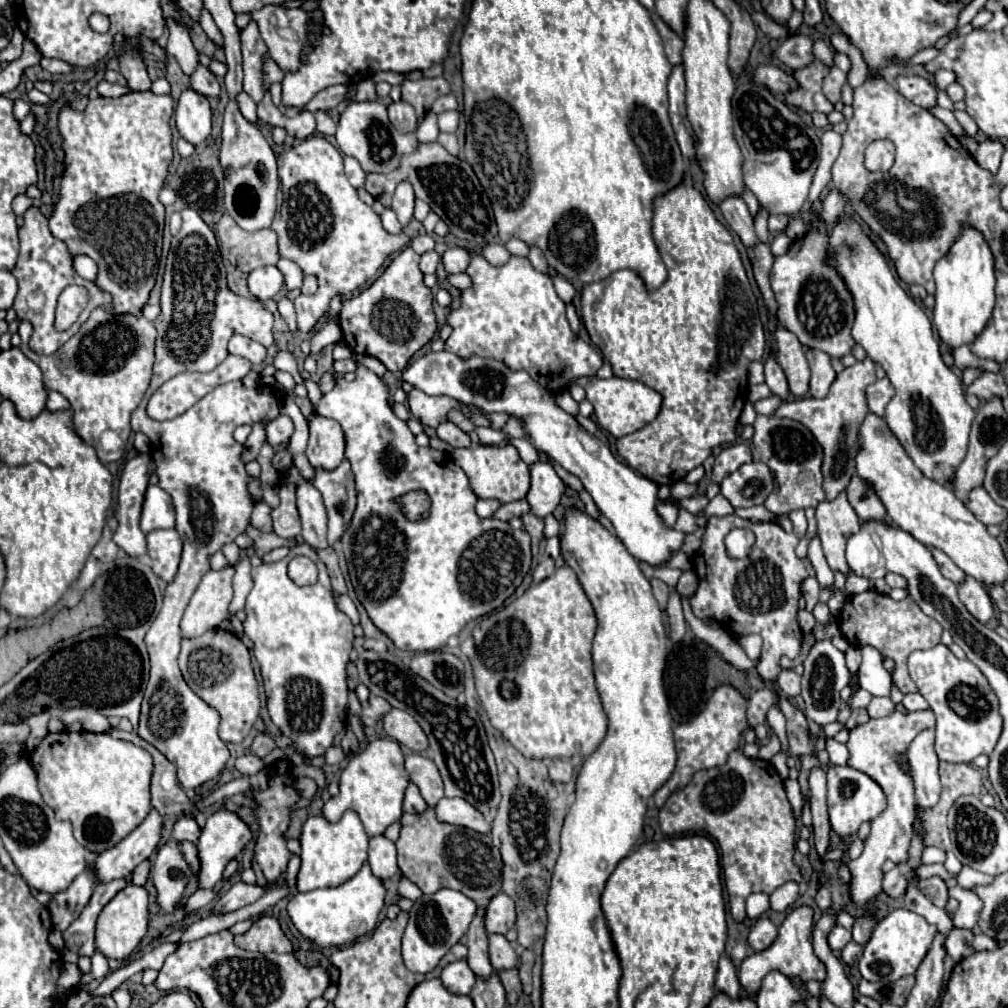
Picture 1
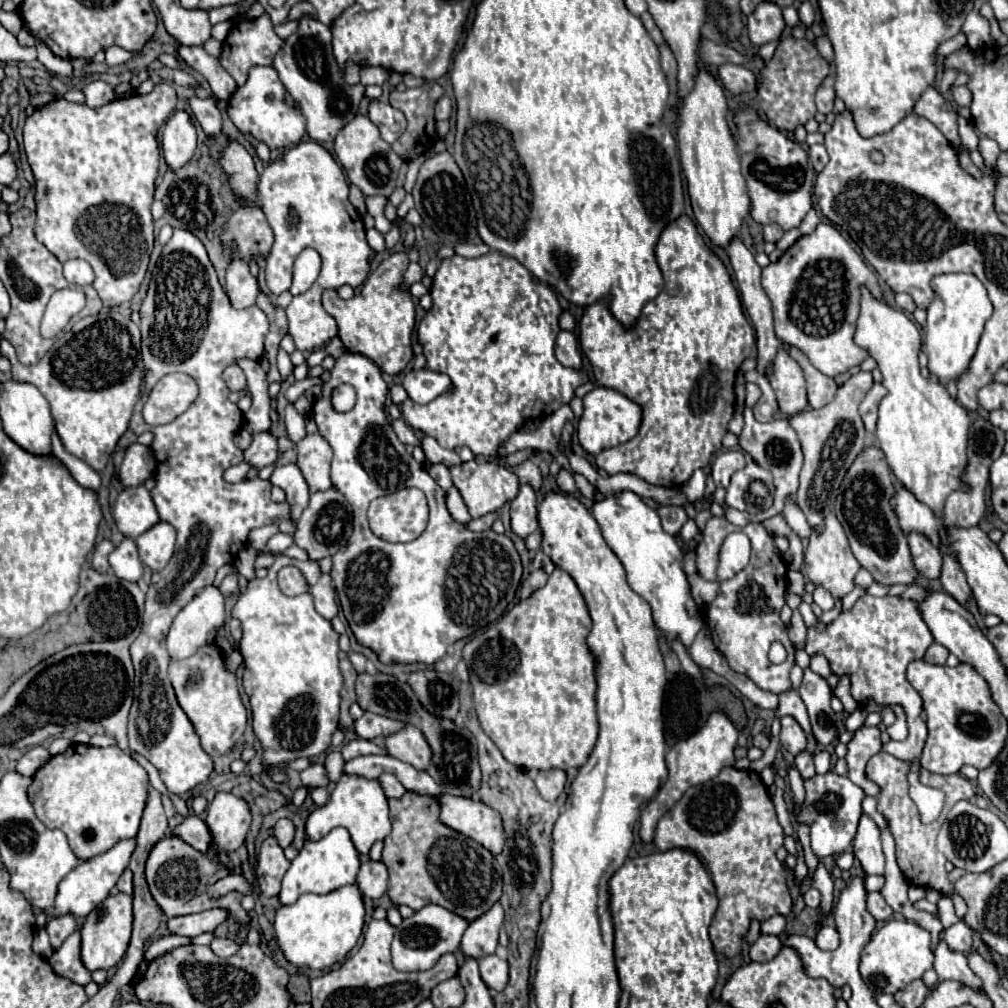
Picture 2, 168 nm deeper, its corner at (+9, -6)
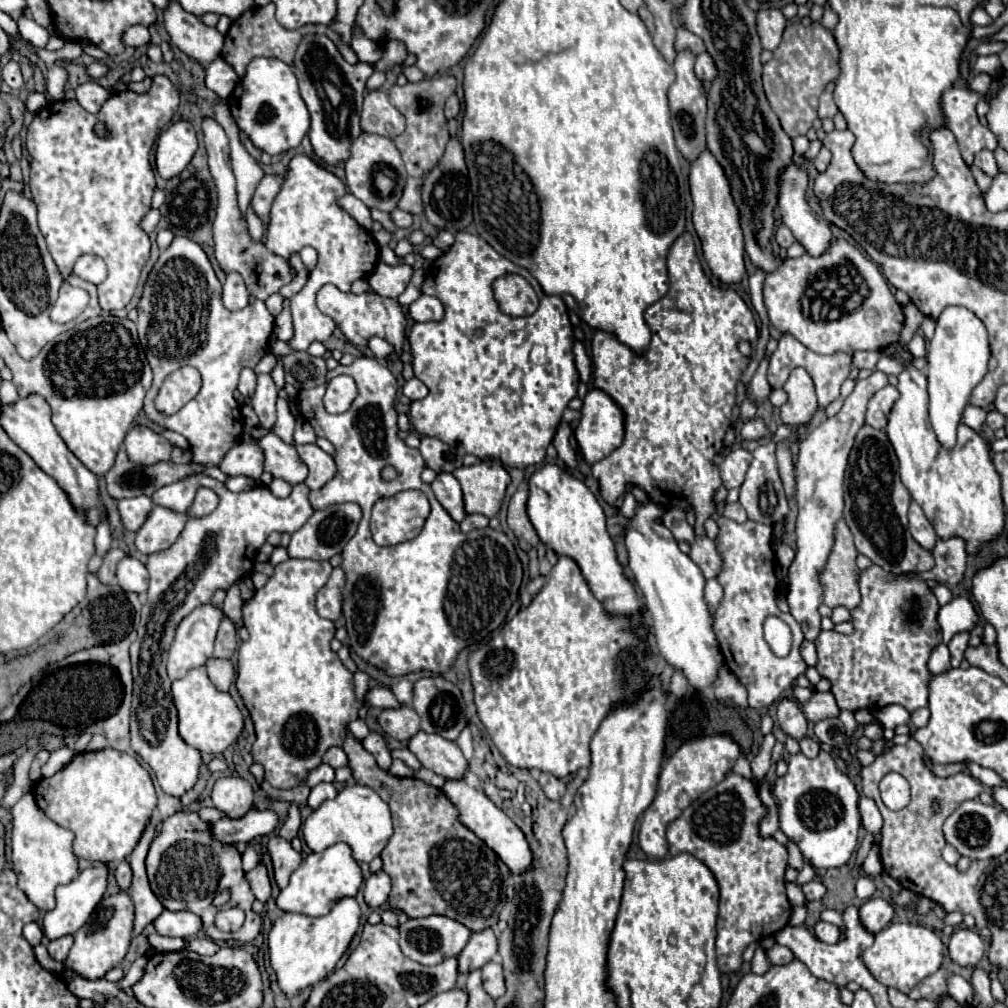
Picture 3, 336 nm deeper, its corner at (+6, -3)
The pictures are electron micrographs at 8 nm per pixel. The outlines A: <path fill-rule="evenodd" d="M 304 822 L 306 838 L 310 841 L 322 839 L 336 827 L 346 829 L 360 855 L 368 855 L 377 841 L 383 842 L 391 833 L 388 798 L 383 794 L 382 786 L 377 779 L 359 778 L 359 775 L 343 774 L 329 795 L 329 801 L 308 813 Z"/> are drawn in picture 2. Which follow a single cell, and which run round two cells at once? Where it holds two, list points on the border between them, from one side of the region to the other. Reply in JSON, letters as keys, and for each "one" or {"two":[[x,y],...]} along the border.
{"A":"one"}

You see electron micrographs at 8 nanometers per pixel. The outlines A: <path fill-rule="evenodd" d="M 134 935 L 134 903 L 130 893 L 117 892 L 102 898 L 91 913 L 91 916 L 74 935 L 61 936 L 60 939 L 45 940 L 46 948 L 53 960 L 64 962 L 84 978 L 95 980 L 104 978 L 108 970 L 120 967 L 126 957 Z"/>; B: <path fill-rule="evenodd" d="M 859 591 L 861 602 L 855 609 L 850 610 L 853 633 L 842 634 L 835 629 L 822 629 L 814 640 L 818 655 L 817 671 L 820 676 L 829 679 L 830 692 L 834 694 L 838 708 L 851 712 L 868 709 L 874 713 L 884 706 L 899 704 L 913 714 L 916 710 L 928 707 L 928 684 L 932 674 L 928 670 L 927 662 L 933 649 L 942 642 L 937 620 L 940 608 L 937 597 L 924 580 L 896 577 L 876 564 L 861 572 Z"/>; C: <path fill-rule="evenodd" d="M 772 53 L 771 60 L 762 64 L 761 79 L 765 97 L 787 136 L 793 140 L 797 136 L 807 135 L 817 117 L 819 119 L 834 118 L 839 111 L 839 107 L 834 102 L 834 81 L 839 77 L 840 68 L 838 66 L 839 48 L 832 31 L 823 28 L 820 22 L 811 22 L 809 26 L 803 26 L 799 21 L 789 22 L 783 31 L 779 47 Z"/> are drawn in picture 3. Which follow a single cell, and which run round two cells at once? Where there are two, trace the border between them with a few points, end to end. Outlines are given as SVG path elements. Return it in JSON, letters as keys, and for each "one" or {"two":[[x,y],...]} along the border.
{"A":{"two":[[74,935],[73,942],[64,961]]},"B":"one","C":{"two":[[833,83],[829,82],[818,97],[818,116]]}}

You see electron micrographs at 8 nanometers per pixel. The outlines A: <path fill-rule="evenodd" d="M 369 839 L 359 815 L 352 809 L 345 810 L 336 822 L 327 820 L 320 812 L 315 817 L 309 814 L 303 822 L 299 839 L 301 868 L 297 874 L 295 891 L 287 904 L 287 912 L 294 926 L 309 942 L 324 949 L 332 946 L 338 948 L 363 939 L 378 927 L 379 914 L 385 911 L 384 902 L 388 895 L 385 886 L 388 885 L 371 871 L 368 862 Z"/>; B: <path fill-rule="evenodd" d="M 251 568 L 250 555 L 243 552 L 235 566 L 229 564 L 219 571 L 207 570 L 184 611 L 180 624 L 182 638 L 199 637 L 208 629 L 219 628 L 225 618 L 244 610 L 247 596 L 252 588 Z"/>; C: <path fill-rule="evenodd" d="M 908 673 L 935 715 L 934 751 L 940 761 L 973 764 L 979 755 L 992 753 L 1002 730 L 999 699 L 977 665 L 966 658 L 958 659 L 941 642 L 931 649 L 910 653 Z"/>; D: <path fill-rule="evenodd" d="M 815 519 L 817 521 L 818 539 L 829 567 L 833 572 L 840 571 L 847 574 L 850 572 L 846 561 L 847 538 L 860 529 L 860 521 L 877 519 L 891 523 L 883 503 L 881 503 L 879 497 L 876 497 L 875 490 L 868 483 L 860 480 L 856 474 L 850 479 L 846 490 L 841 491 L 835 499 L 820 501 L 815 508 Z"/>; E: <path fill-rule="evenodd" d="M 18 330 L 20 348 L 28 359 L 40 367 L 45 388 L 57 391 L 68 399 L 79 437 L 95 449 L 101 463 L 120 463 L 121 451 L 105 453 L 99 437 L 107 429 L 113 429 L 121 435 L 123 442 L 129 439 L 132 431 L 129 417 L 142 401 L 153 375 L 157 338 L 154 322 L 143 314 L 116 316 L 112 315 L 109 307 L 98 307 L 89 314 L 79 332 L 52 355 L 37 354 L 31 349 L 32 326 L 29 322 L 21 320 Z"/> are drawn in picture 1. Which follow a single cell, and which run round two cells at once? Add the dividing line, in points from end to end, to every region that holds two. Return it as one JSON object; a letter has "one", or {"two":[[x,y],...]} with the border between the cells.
{"A":{"two":[[367,862],[352,876],[337,886],[295,891]]},"B":{"two":[[234,566],[234,573],[231,579],[233,596],[228,606],[230,614]]},"C":"one","D":{"two":[[846,490],[847,500],[860,520]]},"E":"one"}

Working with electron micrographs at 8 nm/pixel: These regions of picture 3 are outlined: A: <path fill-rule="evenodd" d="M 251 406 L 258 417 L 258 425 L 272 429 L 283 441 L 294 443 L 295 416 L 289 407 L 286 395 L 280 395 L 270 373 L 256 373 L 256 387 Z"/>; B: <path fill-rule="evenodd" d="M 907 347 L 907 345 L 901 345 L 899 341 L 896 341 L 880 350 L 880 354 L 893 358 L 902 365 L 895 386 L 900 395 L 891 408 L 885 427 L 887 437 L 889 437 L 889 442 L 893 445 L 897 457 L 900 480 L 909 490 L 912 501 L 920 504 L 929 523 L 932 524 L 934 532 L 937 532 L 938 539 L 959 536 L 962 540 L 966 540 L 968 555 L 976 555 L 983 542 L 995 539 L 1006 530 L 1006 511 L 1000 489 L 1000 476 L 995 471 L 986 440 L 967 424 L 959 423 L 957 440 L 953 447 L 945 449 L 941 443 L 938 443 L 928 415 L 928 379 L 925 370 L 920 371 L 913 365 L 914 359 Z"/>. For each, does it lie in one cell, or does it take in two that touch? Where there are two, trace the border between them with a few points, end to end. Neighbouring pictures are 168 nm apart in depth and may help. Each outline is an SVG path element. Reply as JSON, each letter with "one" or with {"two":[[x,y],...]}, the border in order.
{"A":{"two":[[280,395],[275,400],[275,420],[272,429]]},"B":"one"}

